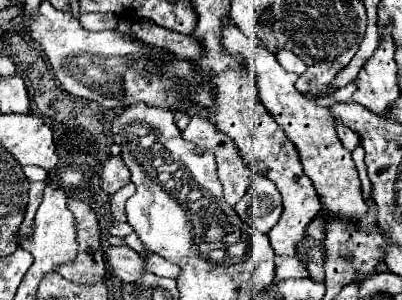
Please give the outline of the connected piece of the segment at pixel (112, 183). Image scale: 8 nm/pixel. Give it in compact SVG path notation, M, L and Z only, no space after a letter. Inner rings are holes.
M114 155L106 161L104 171L102 171L102 189L108 195L114 195L120 187L130 183L130 171L126 169L124 161L120 161L120 155Z

